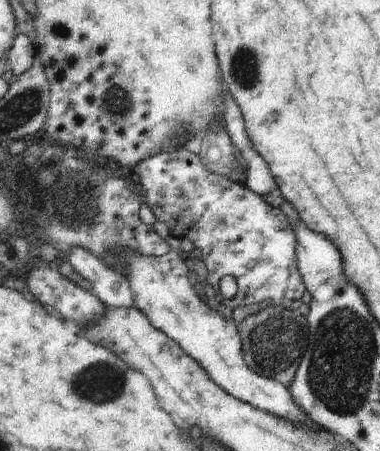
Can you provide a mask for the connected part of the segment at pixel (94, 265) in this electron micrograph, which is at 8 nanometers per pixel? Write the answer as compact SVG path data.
M73 251L67 263L87 283L91 283L91 291L97 301L101 301L107 309L133 309L133 291L125 275L107 267L101 259L89 255L87 251Z

